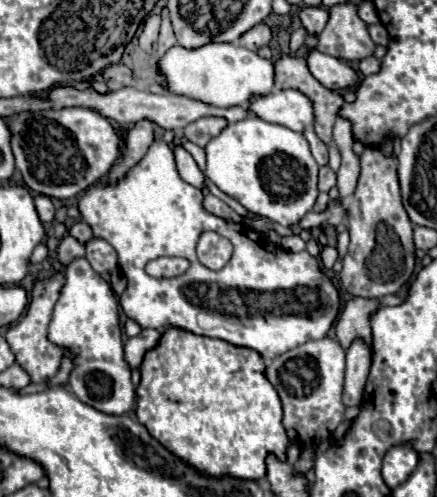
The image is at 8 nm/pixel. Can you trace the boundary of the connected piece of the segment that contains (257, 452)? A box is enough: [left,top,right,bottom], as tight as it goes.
[136,328,288,480]

